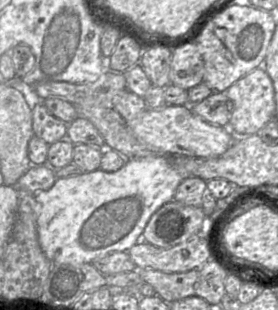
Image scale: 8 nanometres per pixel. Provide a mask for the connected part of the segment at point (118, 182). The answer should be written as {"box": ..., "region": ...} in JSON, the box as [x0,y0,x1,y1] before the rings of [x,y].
{"box":[34,155,190,265],"region":[[[157,155],[157,156],[146,156],[143,158],[132,158],[132,159],[127,159],[126,163],[117,171],[115,172],[106,172],[103,171],[101,169],[97,169],[93,172],[84,172],[81,175],[77,175],[77,176],[71,176],[71,177],[66,177],[66,178],[57,178],[54,185],[46,191],[41,191],[37,194],[34,195],[35,200],[37,202],[37,234],[38,234],[38,240],[39,240],[39,244],[40,247],[43,251],[43,253],[45,254],[45,256],[48,258],[48,260],[51,261],[52,264],[68,264],[68,265],[81,265],[81,264],[85,264],[85,263],[91,263],[94,259],[98,258],[98,257],[104,257],[105,255],[107,255],[108,253],[111,252],[127,252],[131,247],[133,247],[136,243],[138,243],[141,239],[142,239],[142,234],[143,231],[146,227],[146,224],[148,223],[149,219],[151,218],[151,216],[164,204],[170,202],[173,200],[175,191],[177,189],[177,187],[179,186],[179,184],[182,182],[182,180],[186,177],[190,177],[190,176],[183,176],[182,174],[180,174],[176,168],[173,167],[173,165],[170,163],[170,157],[166,156],[166,155]]]}

